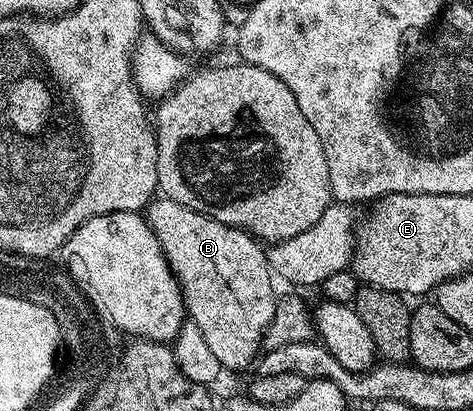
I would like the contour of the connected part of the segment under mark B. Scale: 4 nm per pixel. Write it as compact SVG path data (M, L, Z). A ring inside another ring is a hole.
M165 197L151 199L144 214L156 241L160 241L162 251L166 254L170 271L178 278L189 322L200 325L200 333L204 333L216 361L220 361L227 372L242 371L246 366L247 370L263 350L262 338L272 321L276 302L276 279L270 270L267 248L249 232L224 225L204 213L196 213Z

